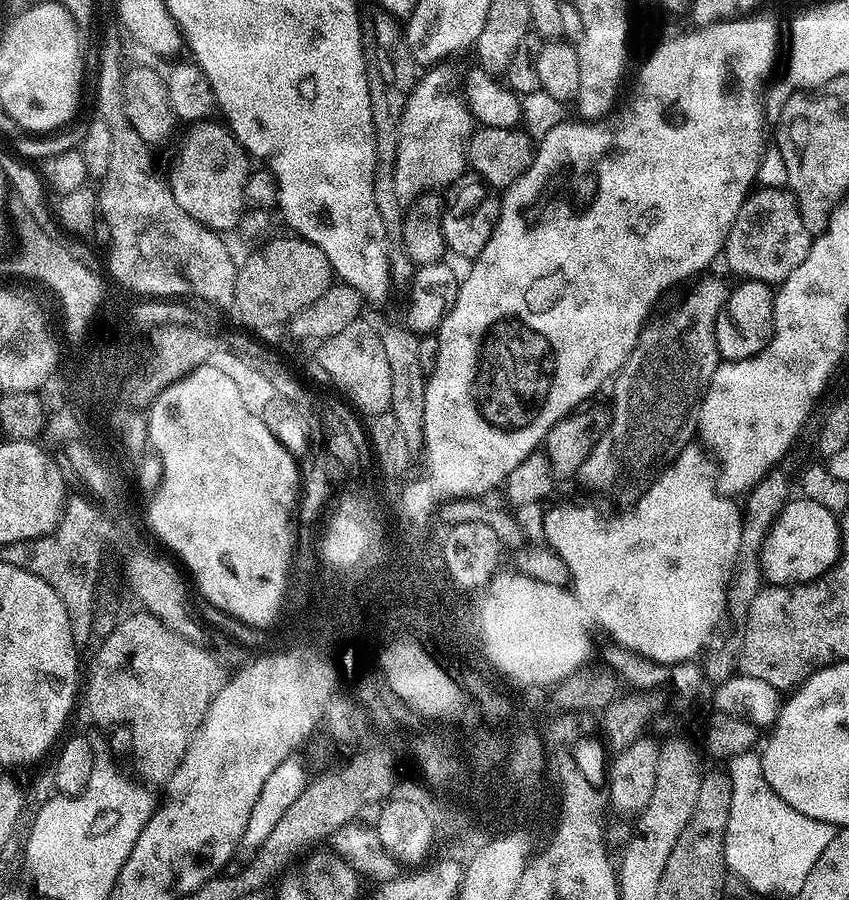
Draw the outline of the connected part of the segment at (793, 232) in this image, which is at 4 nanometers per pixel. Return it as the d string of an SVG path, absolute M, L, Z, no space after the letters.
M761 187L749 193L739 208L724 243L722 260L728 263L730 271L737 272L744 280L760 280L769 286L779 286L806 262L813 239L813 234L802 222L795 196L784 188Z

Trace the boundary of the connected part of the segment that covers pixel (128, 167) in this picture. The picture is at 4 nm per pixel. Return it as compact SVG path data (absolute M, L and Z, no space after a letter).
M108 56L108 60L98 60L98 70L100 77L96 80L96 104L100 107L99 115L110 126L110 134L114 137L114 147L110 153L110 166L106 166L106 174L99 181L98 187L98 216L105 219L110 224L110 233L112 243L107 249L108 253L108 272L121 284L124 288L129 288L132 292L141 292L144 298L180 298L176 296L197 296L200 300L205 300L208 304L213 304L216 308L232 308L236 302L236 274L238 271L238 260L232 257L230 249L224 245L225 237L219 232L202 226L202 222L198 222L194 218L190 218L190 214L186 214L186 210L182 210L182 206L178 206L178 202L174 202L174 194L170 190L167 179L163 175L156 173L156 164L152 161L153 149L144 143L142 138L138 138L138 132L134 130L134 126L130 126L130 122L124 113L124 73L125 69L116 65L116 56Z

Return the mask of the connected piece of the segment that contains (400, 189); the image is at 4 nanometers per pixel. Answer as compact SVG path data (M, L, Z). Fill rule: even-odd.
M447 63L429 67L417 79L402 110L394 162L394 191L401 202L416 200L424 192L455 185L468 168L468 137L474 131L474 117L463 95L448 96L452 76Z

